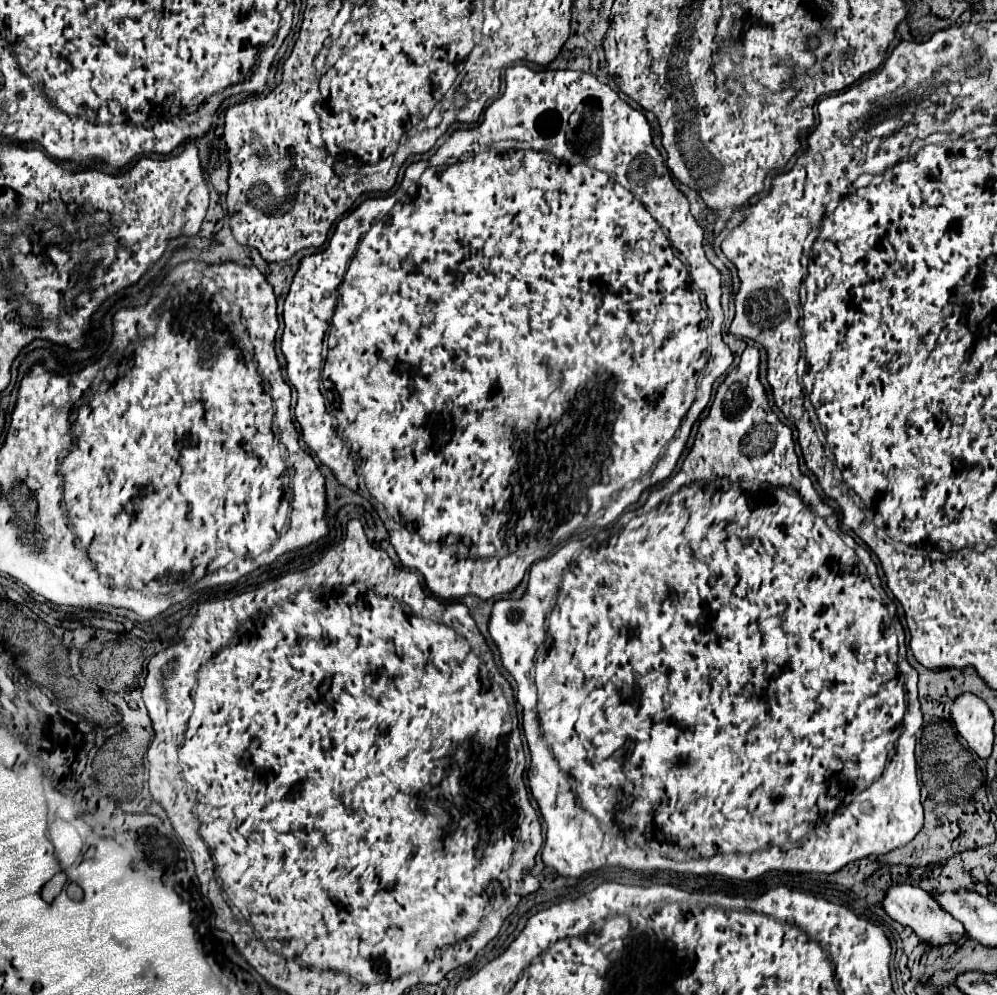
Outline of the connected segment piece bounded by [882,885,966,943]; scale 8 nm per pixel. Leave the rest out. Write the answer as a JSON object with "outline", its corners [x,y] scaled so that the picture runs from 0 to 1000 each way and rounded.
{"outline":[[[895,889],[889,895],[889,902],[885,906],[887,916],[899,924],[905,930],[911,930],[919,936],[919,940],[923,940],[925,944],[931,944],[931,948],[955,948],[955,944],[967,944],[969,936],[965,932],[963,926],[959,926],[955,920],[951,920],[933,897],[929,897],[923,891],[917,889]]]}

